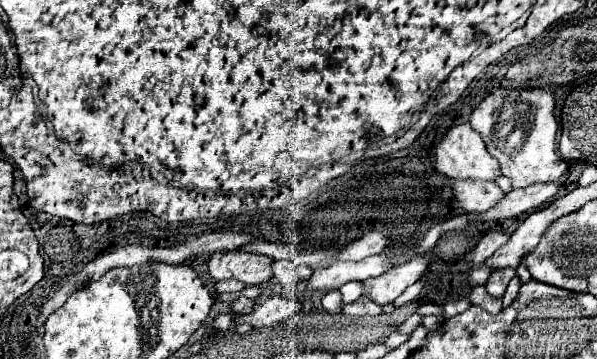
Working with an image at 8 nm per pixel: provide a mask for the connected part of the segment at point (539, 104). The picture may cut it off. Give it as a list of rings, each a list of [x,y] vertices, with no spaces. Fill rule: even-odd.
[[[496,89],[474,109],[470,125],[474,131],[482,135],[488,153],[500,161],[502,175],[506,175],[512,181],[512,187],[528,187],[538,181],[556,181],[568,169],[568,163],[556,153],[558,121],[554,115],[554,107],[556,103],[552,93],[544,89]]]

